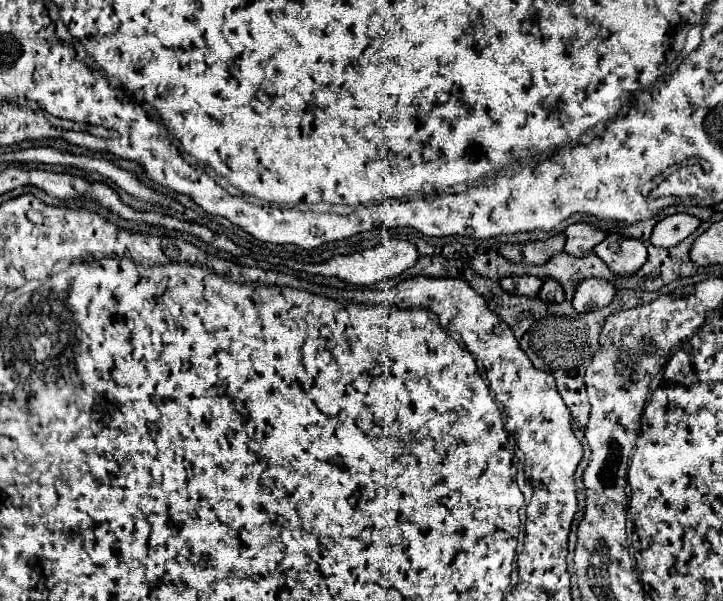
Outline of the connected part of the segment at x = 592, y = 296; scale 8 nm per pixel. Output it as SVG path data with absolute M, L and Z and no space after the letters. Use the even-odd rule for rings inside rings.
M589 278L583 280L573 296L573 306L577 312L587 312L593 308L603 308L607 306L615 296L615 288L599 278Z

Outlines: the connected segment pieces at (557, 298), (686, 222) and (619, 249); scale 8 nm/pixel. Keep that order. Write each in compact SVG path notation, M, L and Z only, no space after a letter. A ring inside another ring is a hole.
M545 280L541 292L539 292L539 300L543 300L545 304L559 304L565 300L565 292L561 288L559 282L555 280Z
M673 214L673 216L667 216L661 222L657 222L649 240L651 240L651 244L655 244L659 248L673 248L675 244L679 244L681 240L691 236L699 228L699 224L701 224L701 220L695 216Z
M609 234L601 244L595 246L595 254L615 272L617 276L635 274L647 262L647 248L643 242Z

